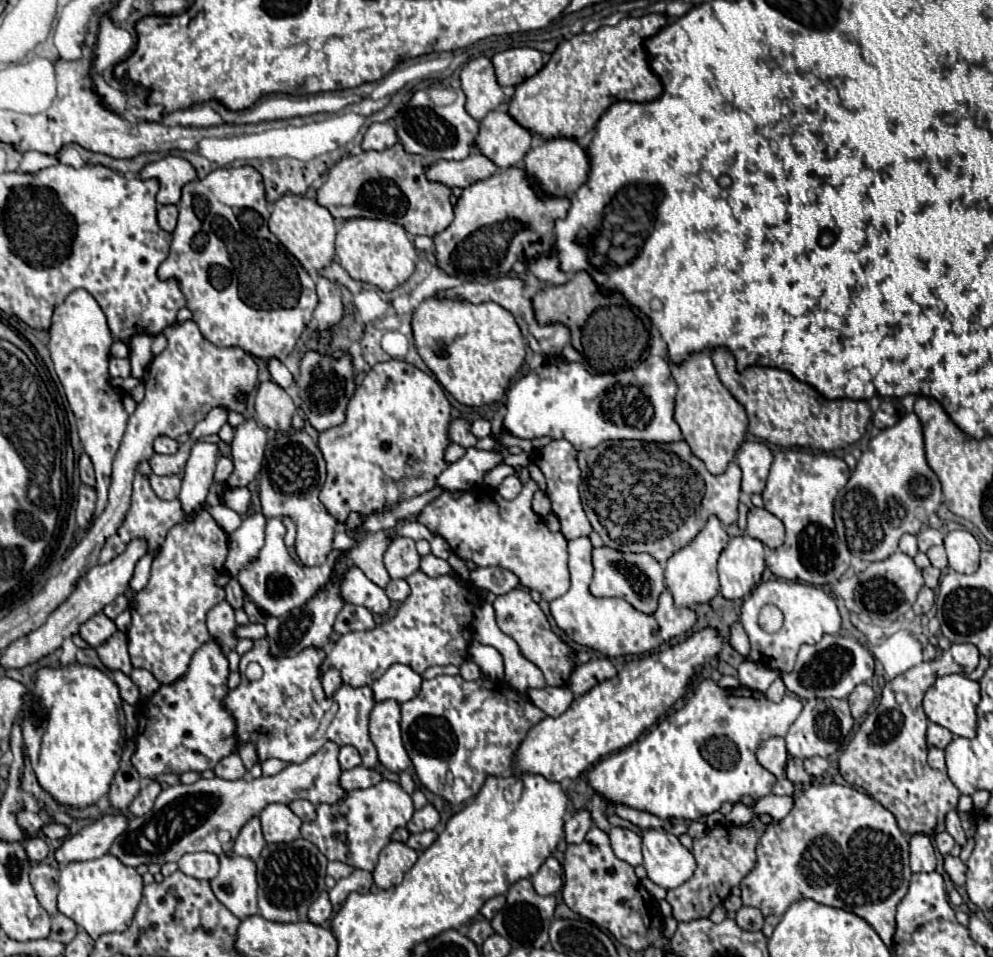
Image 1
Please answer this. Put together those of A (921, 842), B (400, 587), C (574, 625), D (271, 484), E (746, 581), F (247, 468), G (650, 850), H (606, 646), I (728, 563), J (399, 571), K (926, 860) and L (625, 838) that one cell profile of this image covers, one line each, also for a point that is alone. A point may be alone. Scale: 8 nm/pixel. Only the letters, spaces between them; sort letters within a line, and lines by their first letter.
A K
B
C H
D
E I
F
G
J
L

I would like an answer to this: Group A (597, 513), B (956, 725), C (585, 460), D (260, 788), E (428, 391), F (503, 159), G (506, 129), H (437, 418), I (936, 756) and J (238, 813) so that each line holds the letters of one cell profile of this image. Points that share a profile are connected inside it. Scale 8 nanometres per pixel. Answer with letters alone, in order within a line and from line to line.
A C
B
D J
E H
F G
I

